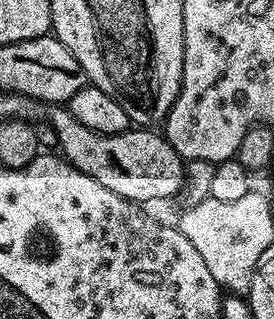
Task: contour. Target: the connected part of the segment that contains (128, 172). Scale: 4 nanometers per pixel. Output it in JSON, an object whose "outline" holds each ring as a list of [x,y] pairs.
{"outline":[[[55,106],[50,109],[49,123],[59,139],[58,151],[68,164],[77,170],[89,174],[101,186],[113,190],[126,200],[134,200],[140,206],[150,205],[150,200],[167,200],[184,191],[185,161],[179,157],[177,150],[167,140],[166,135],[148,130],[143,126],[135,126],[121,134],[101,134],[97,130],[89,130],[89,126],[81,126],[77,118],[73,118],[70,107]]]}

